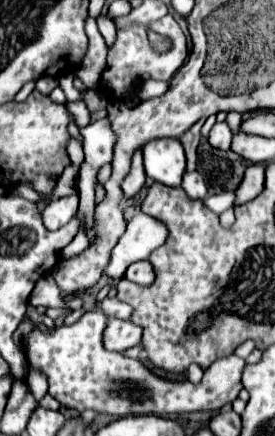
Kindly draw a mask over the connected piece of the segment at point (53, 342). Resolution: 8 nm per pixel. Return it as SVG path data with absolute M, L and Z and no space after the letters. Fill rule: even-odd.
M100 310L86 312L78 322L70 326L60 326L54 332L42 332L38 328L32 330L30 340L28 340L28 352L24 346L24 354L28 358L30 366L42 368L50 380L50 396L54 396L62 406L74 408L78 412L84 410L94 410L94 412L106 412L112 416L130 416L130 414L156 414L156 416L166 416L166 414L186 414L186 412L196 412L196 410L220 410L226 404L232 404L242 390L242 370L246 362L238 356L228 356L216 360L206 372L200 384L190 384L188 380L174 382L170 384L164 378L154 376L148 368L142 366L140 360L126 358L118 352L108 352L102 346L102 332L106 326L106 316L102 316Z

